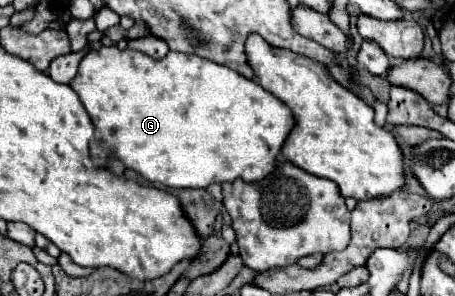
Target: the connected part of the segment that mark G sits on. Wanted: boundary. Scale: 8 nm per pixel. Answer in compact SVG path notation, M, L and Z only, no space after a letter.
M118 45L112 47L100 47L100 49L92 49L84 55L84 59L80 61L78 73L76 77L70 81L70 87L78 93L80 101L84 103L94 127L96 127L96 137L90 143L90 157L98 167L106 167L112 159L122 161L128 169L136 171L138 175L142 175L144 179L152 181L152 183L162 183L166 187L208 187L212 183L222 183L222 181L234 181L234 179L242 179L244 183L252 183L252 181L260 181L264 179L268 173L272 173L276 161L280 159L280 147L286 139L286 135L290 133L290 127L294 125L294 117L292 111L280 101L276 99L272 93L268 93L266 89L262 89L256 81L242 77L240 73L234 73L232 69L224 67L224 65L214 65L214 61L206 61L204 57L194 57L194 55L186 55L186 53L174 53L168 51L166 57L162 57L162 61L154 61L154 57L146 57L146 53L142 51L134 51L134 49L118 49Z

